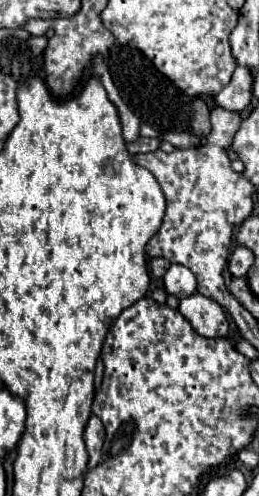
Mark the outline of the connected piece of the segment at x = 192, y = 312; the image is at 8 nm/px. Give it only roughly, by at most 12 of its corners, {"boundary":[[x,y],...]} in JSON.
{"boundary":[[195,293],[179,311],[201,337],[229,335],[225,311]]}

